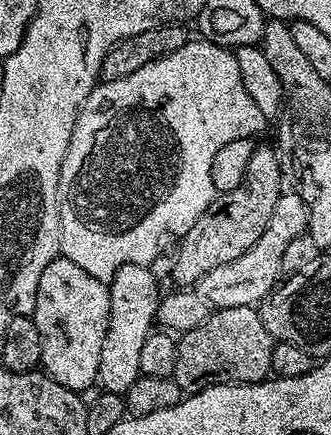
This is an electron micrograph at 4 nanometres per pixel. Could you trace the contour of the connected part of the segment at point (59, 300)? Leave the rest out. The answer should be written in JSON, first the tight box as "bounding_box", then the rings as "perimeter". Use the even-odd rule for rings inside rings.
{"bounding_box":[31,256,110,392],"perimeter":[[[59,256],[51,260],[51,264],[43,268],[43,276],[39,276],[37,299],[31,315],[43,340],[41,366],[44,373],[63,384],[63,388],[78,392],[85,392],[89,385],[94,385],[110,312],[109,288],[102,279],[87,276],[79,264],[71,264],[66,258]]]}

